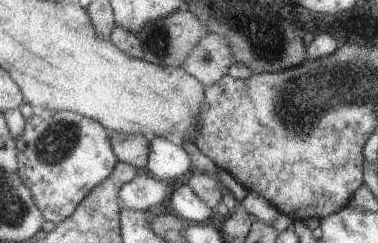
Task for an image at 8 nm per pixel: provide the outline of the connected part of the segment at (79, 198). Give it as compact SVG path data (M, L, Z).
M40 110L31 119L26 120L26 129L22 137L17 137L17 158L20 159L18 175L22 183L30 189L32 199L45 221L61 224L80 207L80 204L102 181L113 175L117 167L117 154L111 141L112 131L100 122L82 117L70 111Z

